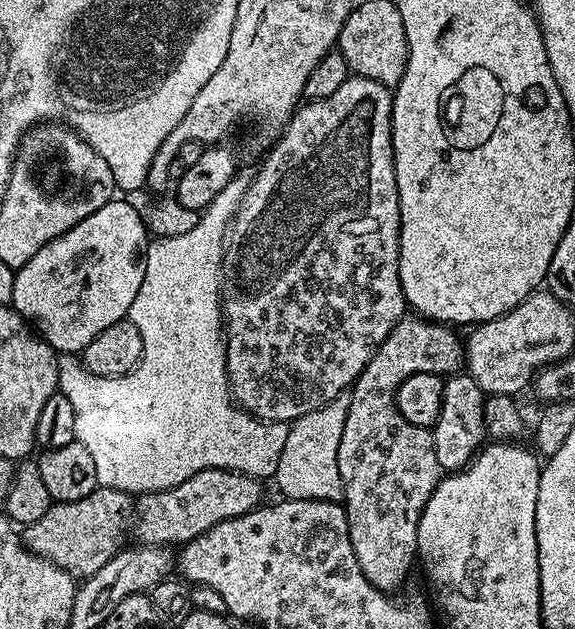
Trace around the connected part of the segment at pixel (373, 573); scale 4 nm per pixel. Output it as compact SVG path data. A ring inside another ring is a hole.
M407 314L396 322L394 329L384 338L384 342L372 354L368 366L355 378L352 387L351 405L341 435L338 456L340 478L343 479L345 492L344 507L348 518L348 534L360 562L360 570L372 586L382 592L394 594L394 591L406 580L410 567L415 567L418 554L418 523L422 517L432 490L436 490L444 469L436 462L434 433L429 428L421 428L408 422L398 412L396 394L398 387L417 372L437 372L454 374L464 364L464 340L458 337L453 327L427 320L417 314Z

